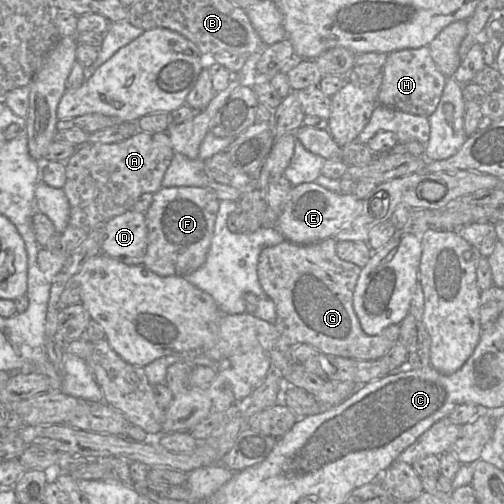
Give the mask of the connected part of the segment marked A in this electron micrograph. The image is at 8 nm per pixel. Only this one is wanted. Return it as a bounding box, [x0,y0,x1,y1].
[37,131,174,287]

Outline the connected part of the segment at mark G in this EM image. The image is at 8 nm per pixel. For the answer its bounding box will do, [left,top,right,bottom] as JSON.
[257,238,400,360]

